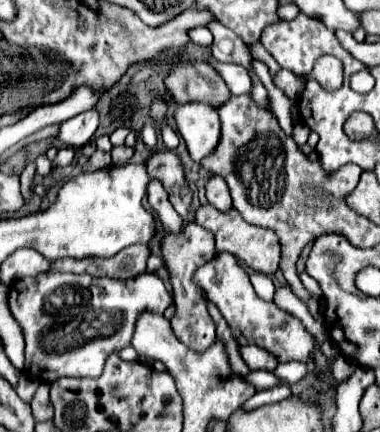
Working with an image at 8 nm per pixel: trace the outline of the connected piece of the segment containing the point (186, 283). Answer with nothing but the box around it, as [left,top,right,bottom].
[163,223,215,351]

